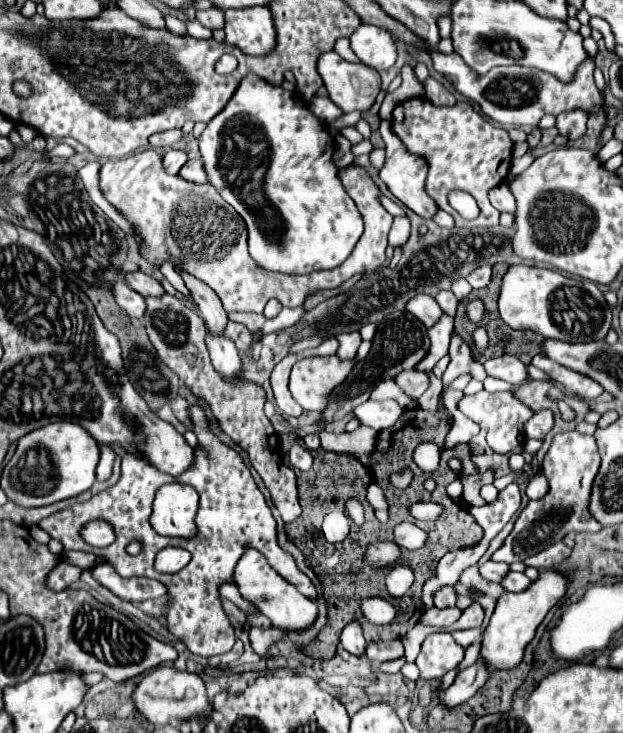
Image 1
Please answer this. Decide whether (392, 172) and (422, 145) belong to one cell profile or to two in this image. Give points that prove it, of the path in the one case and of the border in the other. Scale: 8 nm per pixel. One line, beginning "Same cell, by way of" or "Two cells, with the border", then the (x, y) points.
Two cells, with the border (391, 121), (392, 130), (400, 139), (400, 142), (402, 142), (403, 147), (411, 155), (421, 156), (428, 163), (429, 170), (425, 189), (429, 193)

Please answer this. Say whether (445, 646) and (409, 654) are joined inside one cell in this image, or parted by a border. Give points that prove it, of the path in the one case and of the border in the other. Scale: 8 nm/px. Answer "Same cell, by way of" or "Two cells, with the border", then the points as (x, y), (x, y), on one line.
Two cells, with the border (415, 662), (416, 658), (420, 655), (421, 647), (424, 643), (424, 640), (435, 631)

